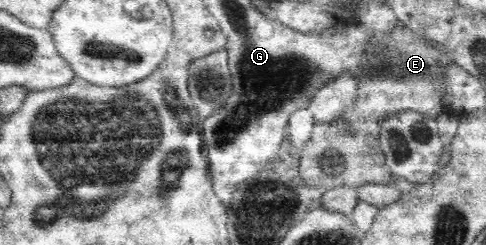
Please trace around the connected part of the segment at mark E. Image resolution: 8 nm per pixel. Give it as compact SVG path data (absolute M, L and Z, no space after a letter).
M400 20L396 24L396 28L392 28L388 34L373 32L372 40L370 41L372 41L370 49L376 51L384 61L390 62L391 60L394 68L388 70L386 74L383 74L383 72L373 72L371 68L368 72L364 72L357 79L358 96L356 96L356 102L342 112L341 120L339 122L332 122L330 125L316 122L311 138L306 144L304 153L301 155L299 165L302 181L310 187L315 187L319 190L331 190L335 187L358 188L360 185L366 184L387 185L390 182L395 182L394 188L402 193L408 193L418 186L418 184L396 177L391 173L389 166L386 165L385 155L382 153L379 140L381 124L388 116L392 116L392 113L400 111L418 111L436 121L440 112L444 109L441 103L441 96L445 87L445 68L453 60L443 51L439 44L427 42L427 40L423 39L423 34L419 34L419 32L416 34L408 26L404 26Z

